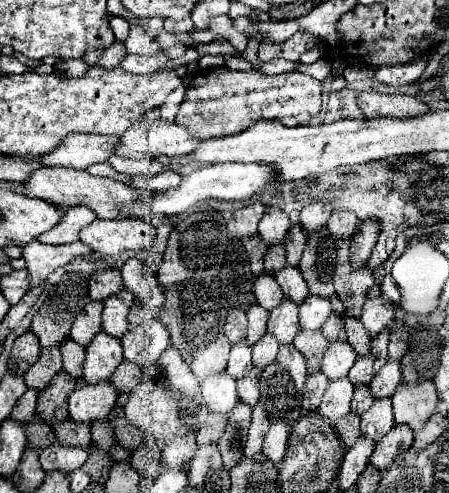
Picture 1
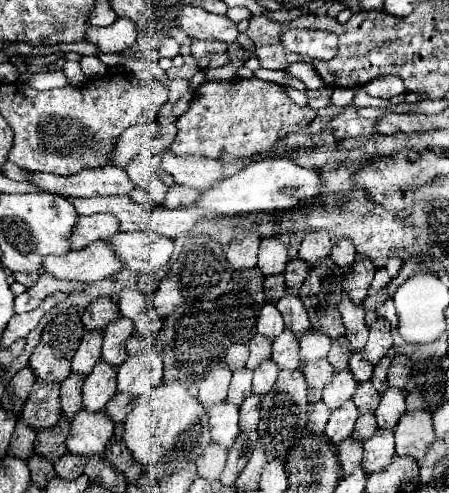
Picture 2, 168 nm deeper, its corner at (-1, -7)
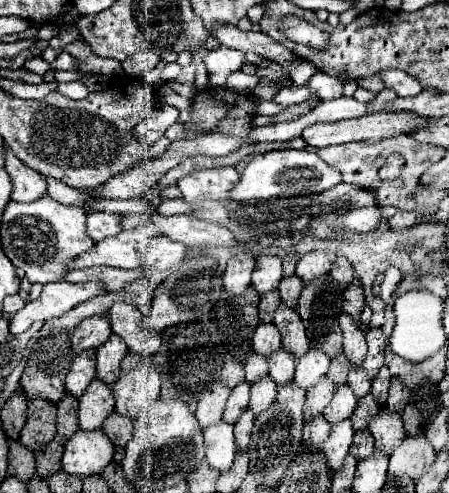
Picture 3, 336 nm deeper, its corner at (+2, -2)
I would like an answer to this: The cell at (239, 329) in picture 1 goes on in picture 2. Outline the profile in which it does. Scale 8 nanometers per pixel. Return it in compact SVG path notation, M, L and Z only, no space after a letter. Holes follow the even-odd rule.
M231 345L225 355L225 364L233 372L246 365L248 356L249 348L247 345Z

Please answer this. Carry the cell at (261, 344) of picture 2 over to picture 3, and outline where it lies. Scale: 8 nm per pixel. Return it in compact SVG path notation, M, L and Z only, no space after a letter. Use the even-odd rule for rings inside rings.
M250 354L246 364L244 364L244 370L246 370L246 382L258 382L258 378L266 376L268 370L266 370L266 358L260 356L260 354Z

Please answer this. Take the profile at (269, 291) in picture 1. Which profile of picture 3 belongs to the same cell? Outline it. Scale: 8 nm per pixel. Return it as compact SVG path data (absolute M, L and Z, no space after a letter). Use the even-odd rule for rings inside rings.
M260 324L256 328L252 338L252 348L256 354L264 354L268 358L274 350L280 350L280 346L282 346L280 334L274 324Z

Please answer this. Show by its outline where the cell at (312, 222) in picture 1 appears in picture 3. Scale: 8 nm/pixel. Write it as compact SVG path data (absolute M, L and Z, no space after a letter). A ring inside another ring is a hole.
M320 250L308 252L308 254L304 254L298 260L298 264L296 264L296 276L304 284L310 284L312 280L328 274L330 272L330 266L332 266L332 262L330 262L330 258L328 258L326 252L320 252Z

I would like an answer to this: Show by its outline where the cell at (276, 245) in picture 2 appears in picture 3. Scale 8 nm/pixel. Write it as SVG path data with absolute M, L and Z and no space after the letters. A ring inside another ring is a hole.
M260 256L252 274L252 286L258 294L268 294L278 288L282 280L282 260L278 256Z

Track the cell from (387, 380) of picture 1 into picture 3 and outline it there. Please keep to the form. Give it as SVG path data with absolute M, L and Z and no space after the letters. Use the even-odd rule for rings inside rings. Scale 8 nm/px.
M388 408L380 410L380 414L370 422L368 430L374 436L376 448L382 450L386 456L390 456L398 448L398 442L402 442L402 438L406 436L402 416L398 412L390 412Z

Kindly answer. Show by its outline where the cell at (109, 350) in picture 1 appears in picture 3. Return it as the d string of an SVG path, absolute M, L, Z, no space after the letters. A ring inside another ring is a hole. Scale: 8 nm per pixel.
M98 378L88 386L84 396L80 398L80 408L78 408L78 418L80 418L80 428L86 432L100 430L104 420L114 412L114 396L112 390L100 382Z

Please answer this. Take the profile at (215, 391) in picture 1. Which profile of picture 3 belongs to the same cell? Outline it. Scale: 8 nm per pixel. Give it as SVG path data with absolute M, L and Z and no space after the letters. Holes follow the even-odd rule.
M220 420L218 424L206 428L204 444L206 444L206 458L204 458L206 464L220 474L230 470L236 456L232 424L226 424L224 420Z

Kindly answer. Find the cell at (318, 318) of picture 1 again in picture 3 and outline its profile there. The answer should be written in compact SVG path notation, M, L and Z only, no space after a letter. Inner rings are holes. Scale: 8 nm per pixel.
M310 348L302 358L296 360L296 376L294 382L296 386L308 390L312 386L316 386L322 376L328 374L328 366L330 366L330 358L326 354L322 354L316 348Z

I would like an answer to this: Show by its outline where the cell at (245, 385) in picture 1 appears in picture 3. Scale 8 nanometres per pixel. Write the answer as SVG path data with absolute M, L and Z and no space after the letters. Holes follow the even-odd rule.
M246 410L242 418L234 424L234 438L236 438L236 452L246 452L250 444L250 432L254 426L254 414Z

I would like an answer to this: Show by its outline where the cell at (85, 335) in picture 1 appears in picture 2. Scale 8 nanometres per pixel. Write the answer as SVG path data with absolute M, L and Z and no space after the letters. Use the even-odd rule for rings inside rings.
M89 331L81 339L81 343L73 355L73 371L75 373L89 375L89 371L101 359L101 341L103 341L103 331Z

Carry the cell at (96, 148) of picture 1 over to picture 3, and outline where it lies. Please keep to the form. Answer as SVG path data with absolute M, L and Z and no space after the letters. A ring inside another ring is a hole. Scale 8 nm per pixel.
M162 106L162 108L158 108L158 110L154 110L144 122L140 122L136 128L134 128L134 132L136 132L136 136L138 138L144 138L146 136L146 132L148 130L166 130L166 128L170 128L176 120L178 120L178 108L174 108L174 106Z

